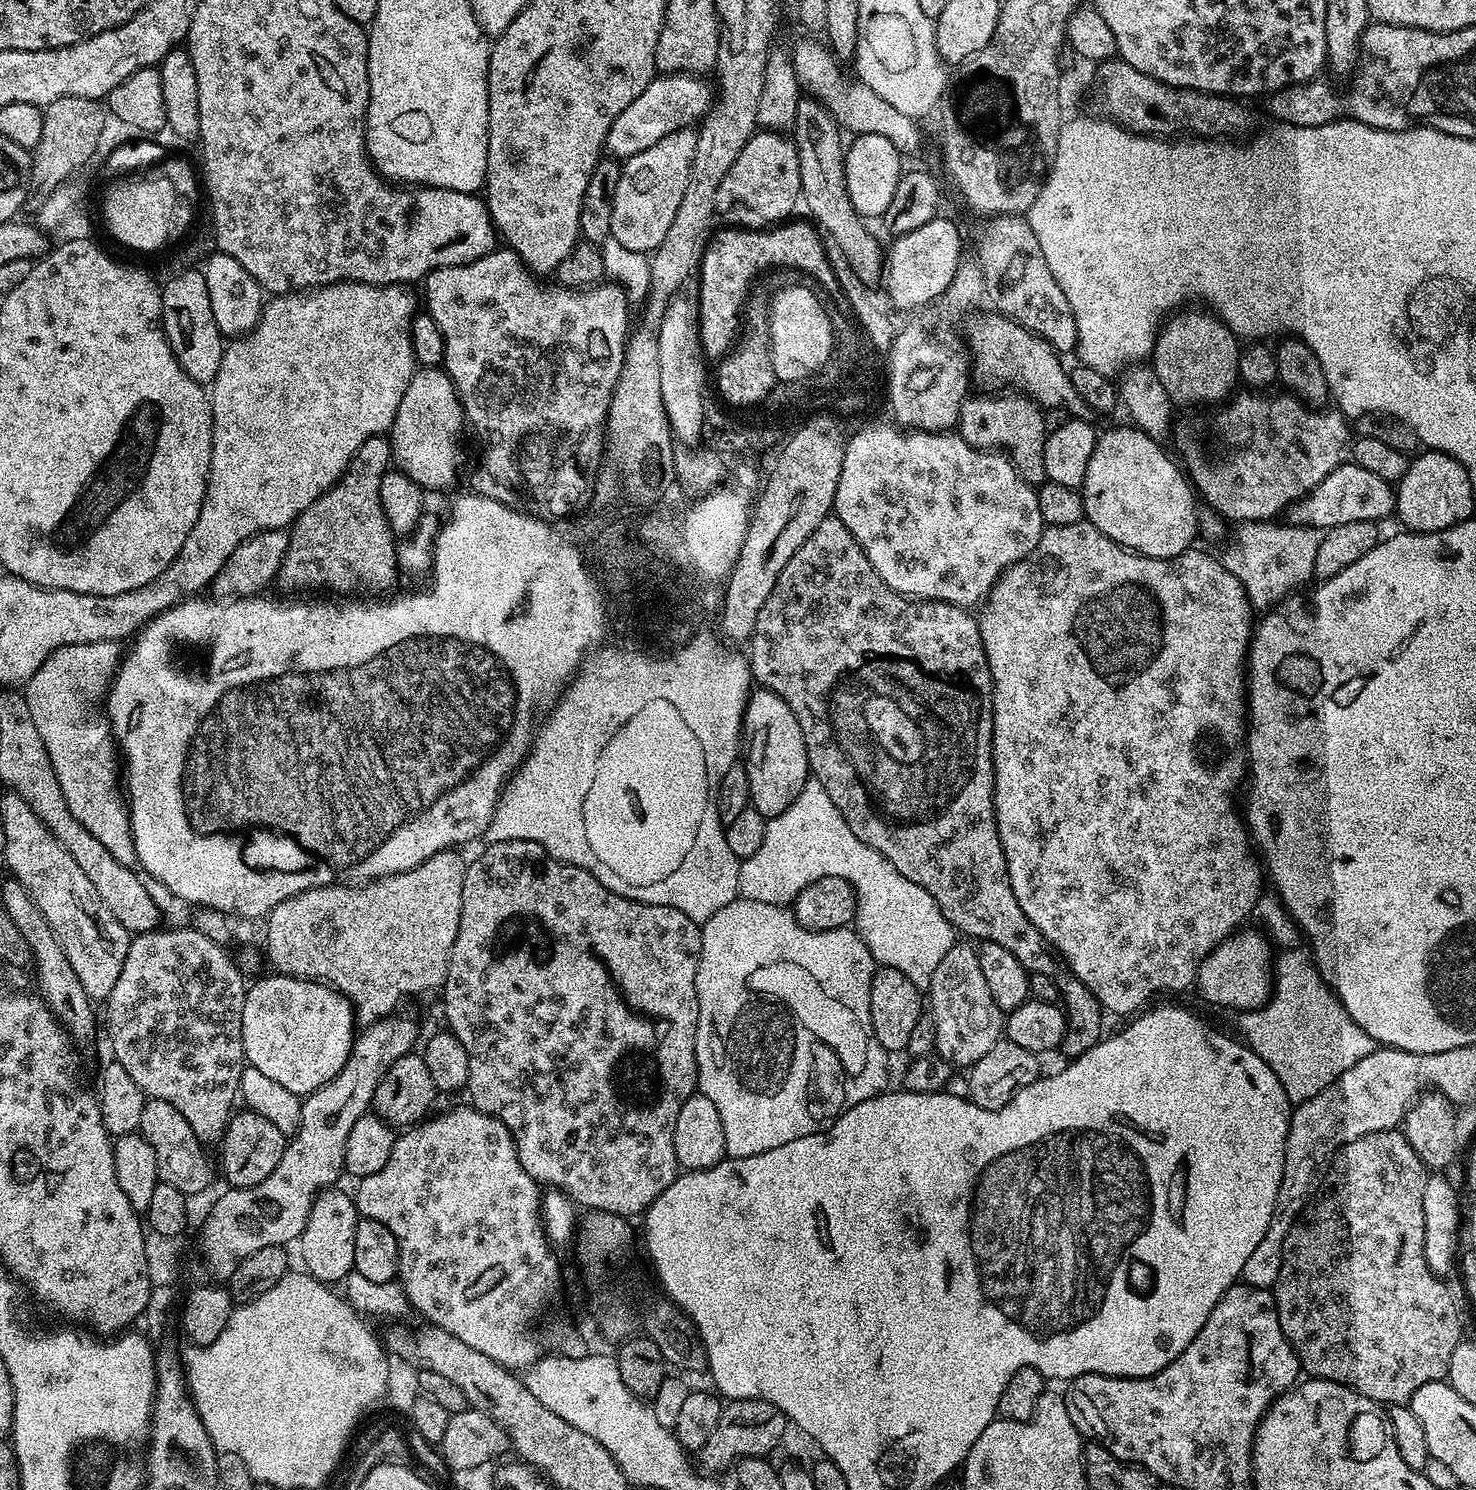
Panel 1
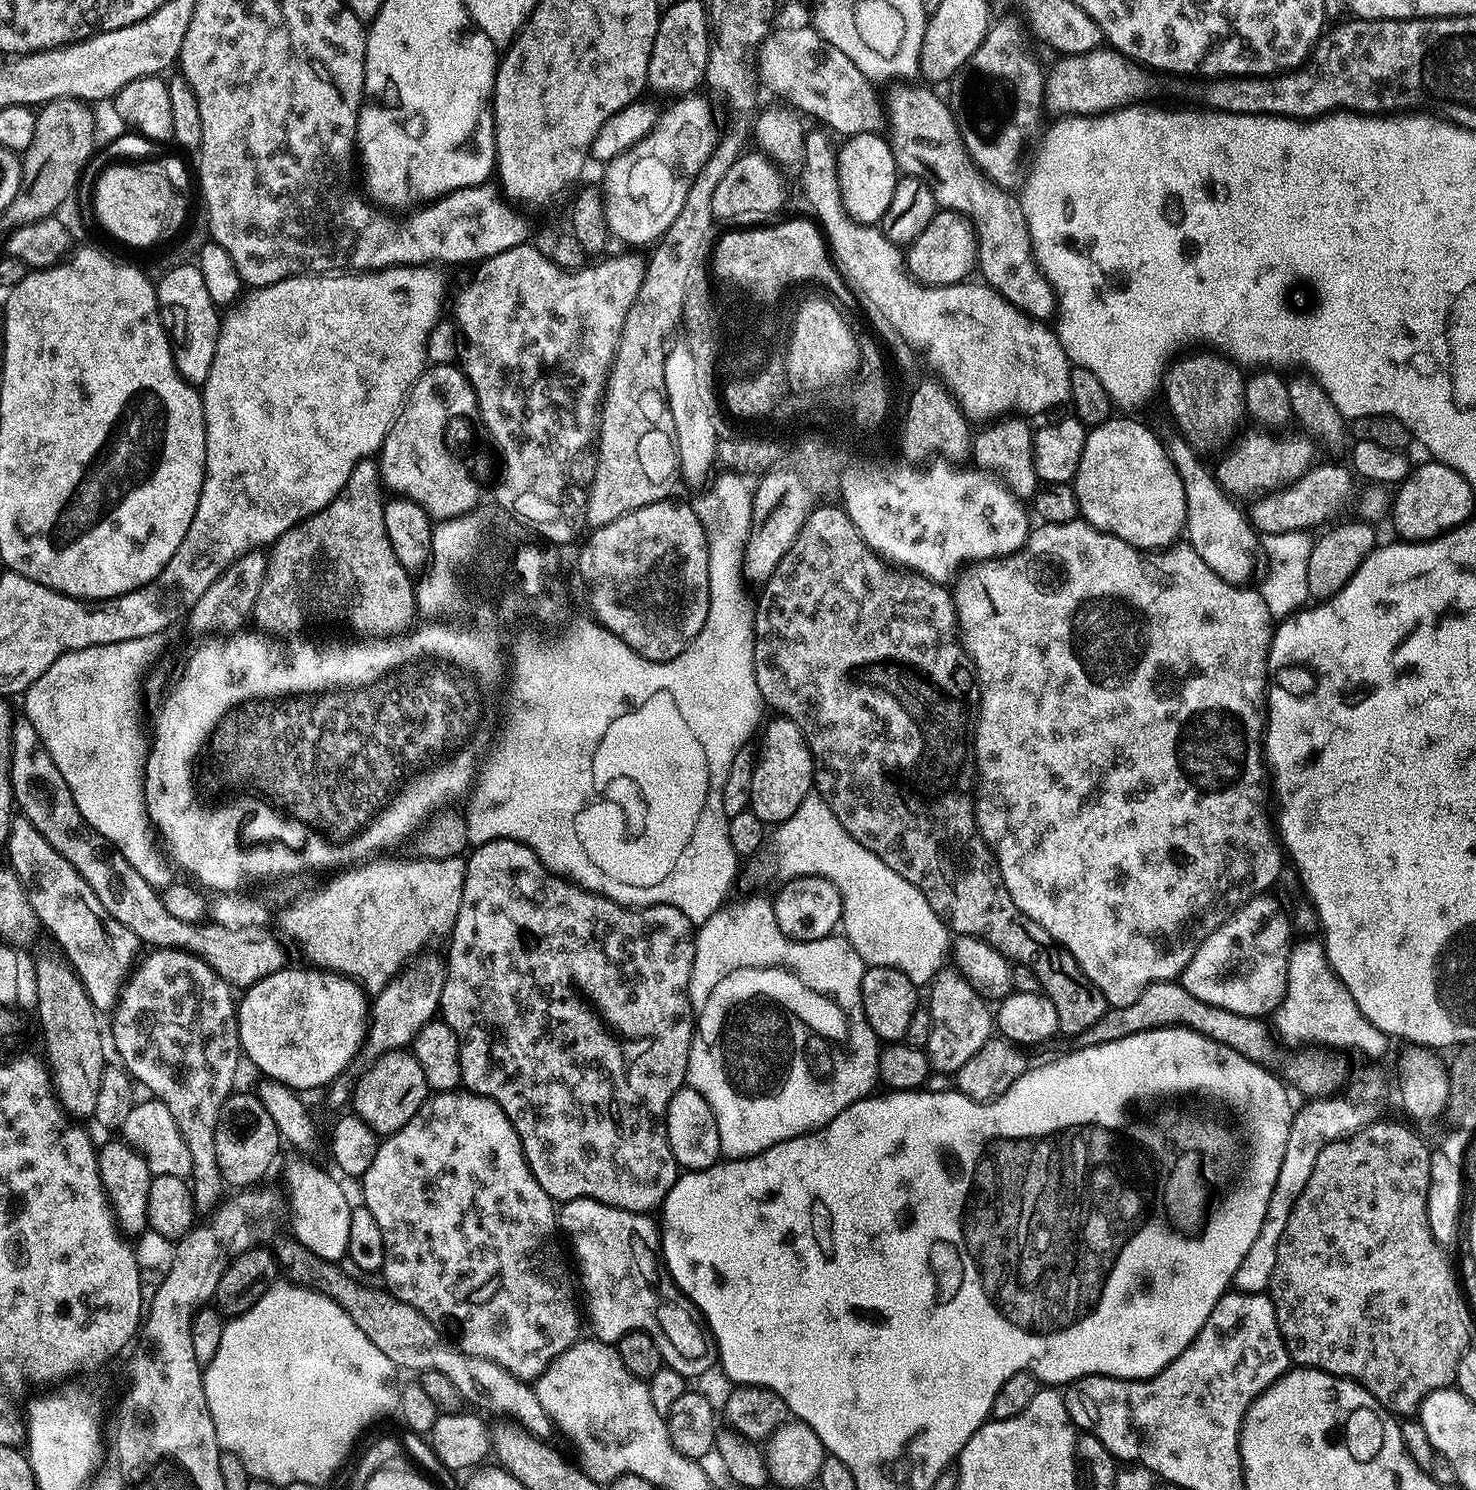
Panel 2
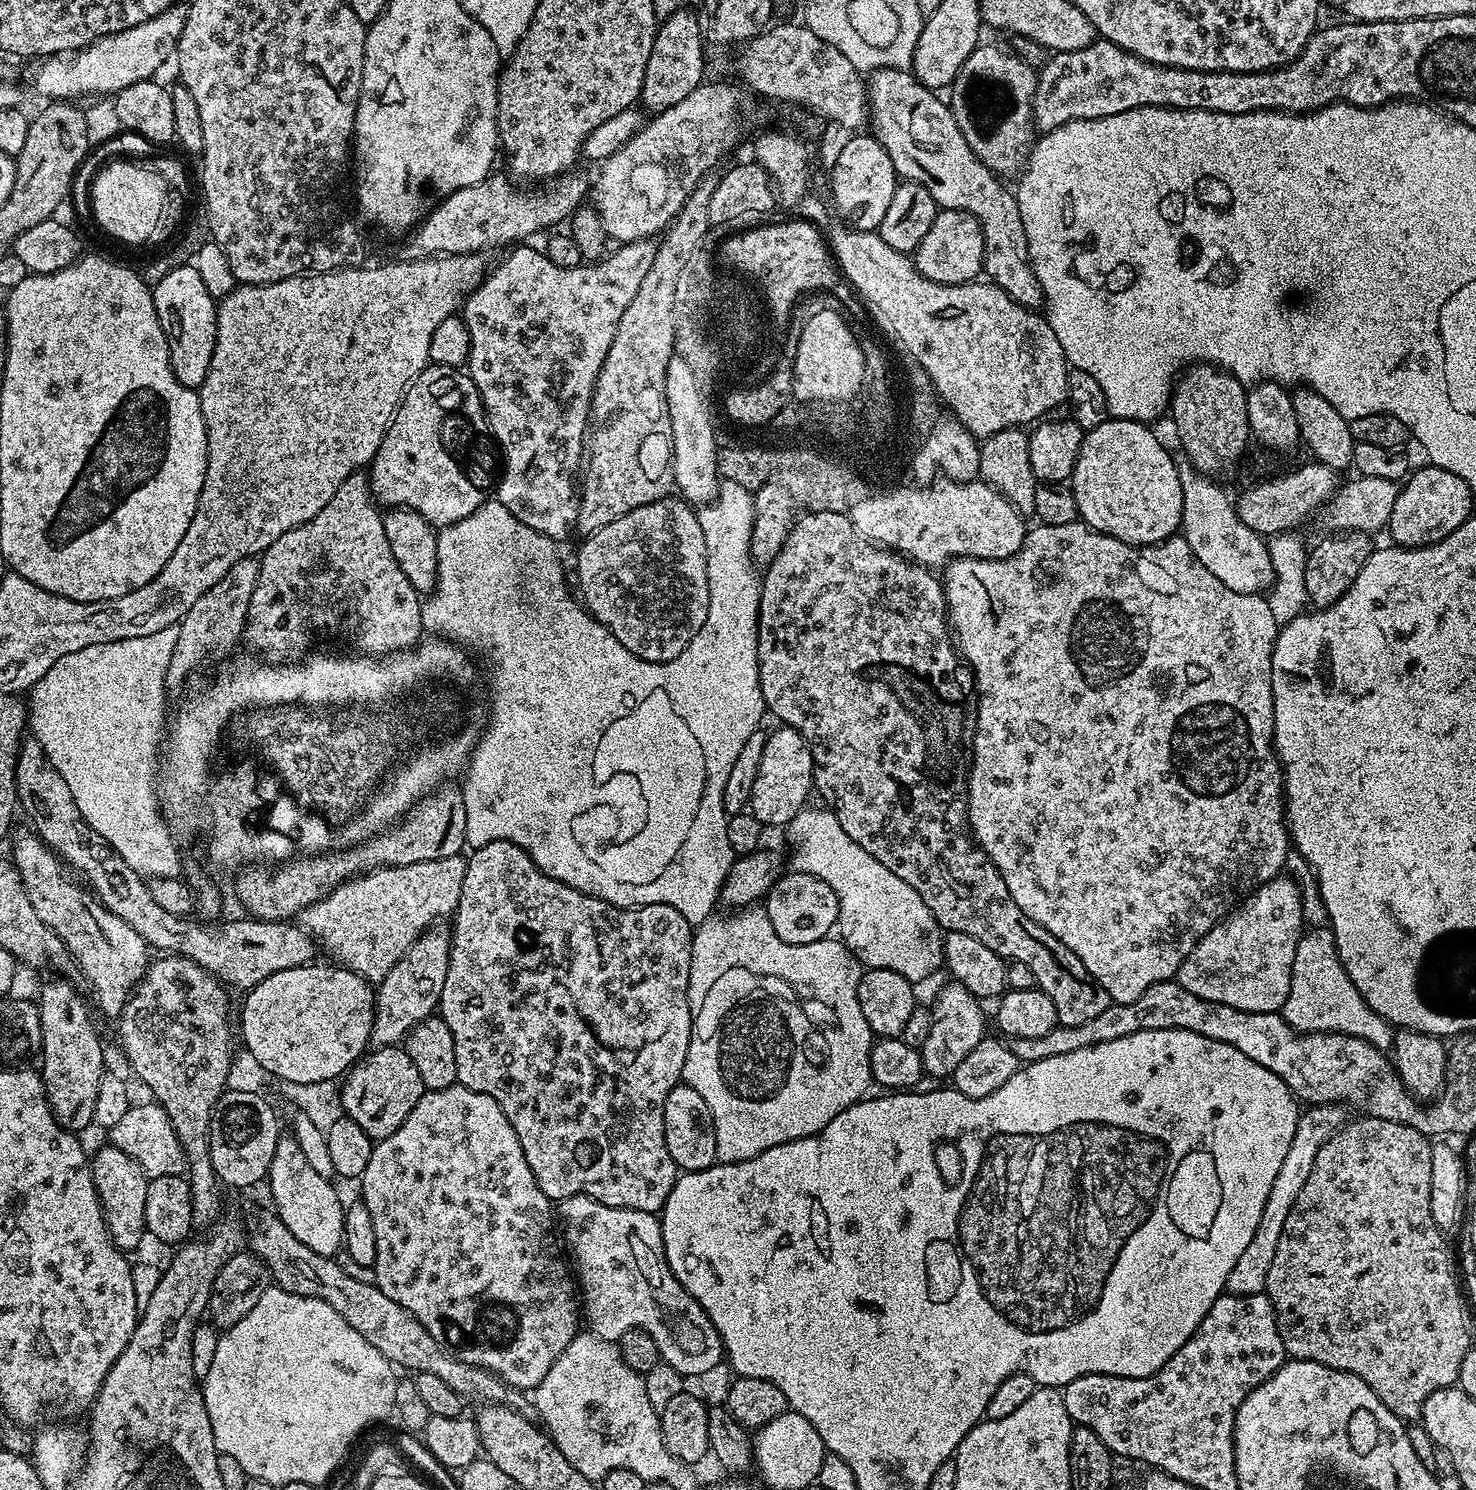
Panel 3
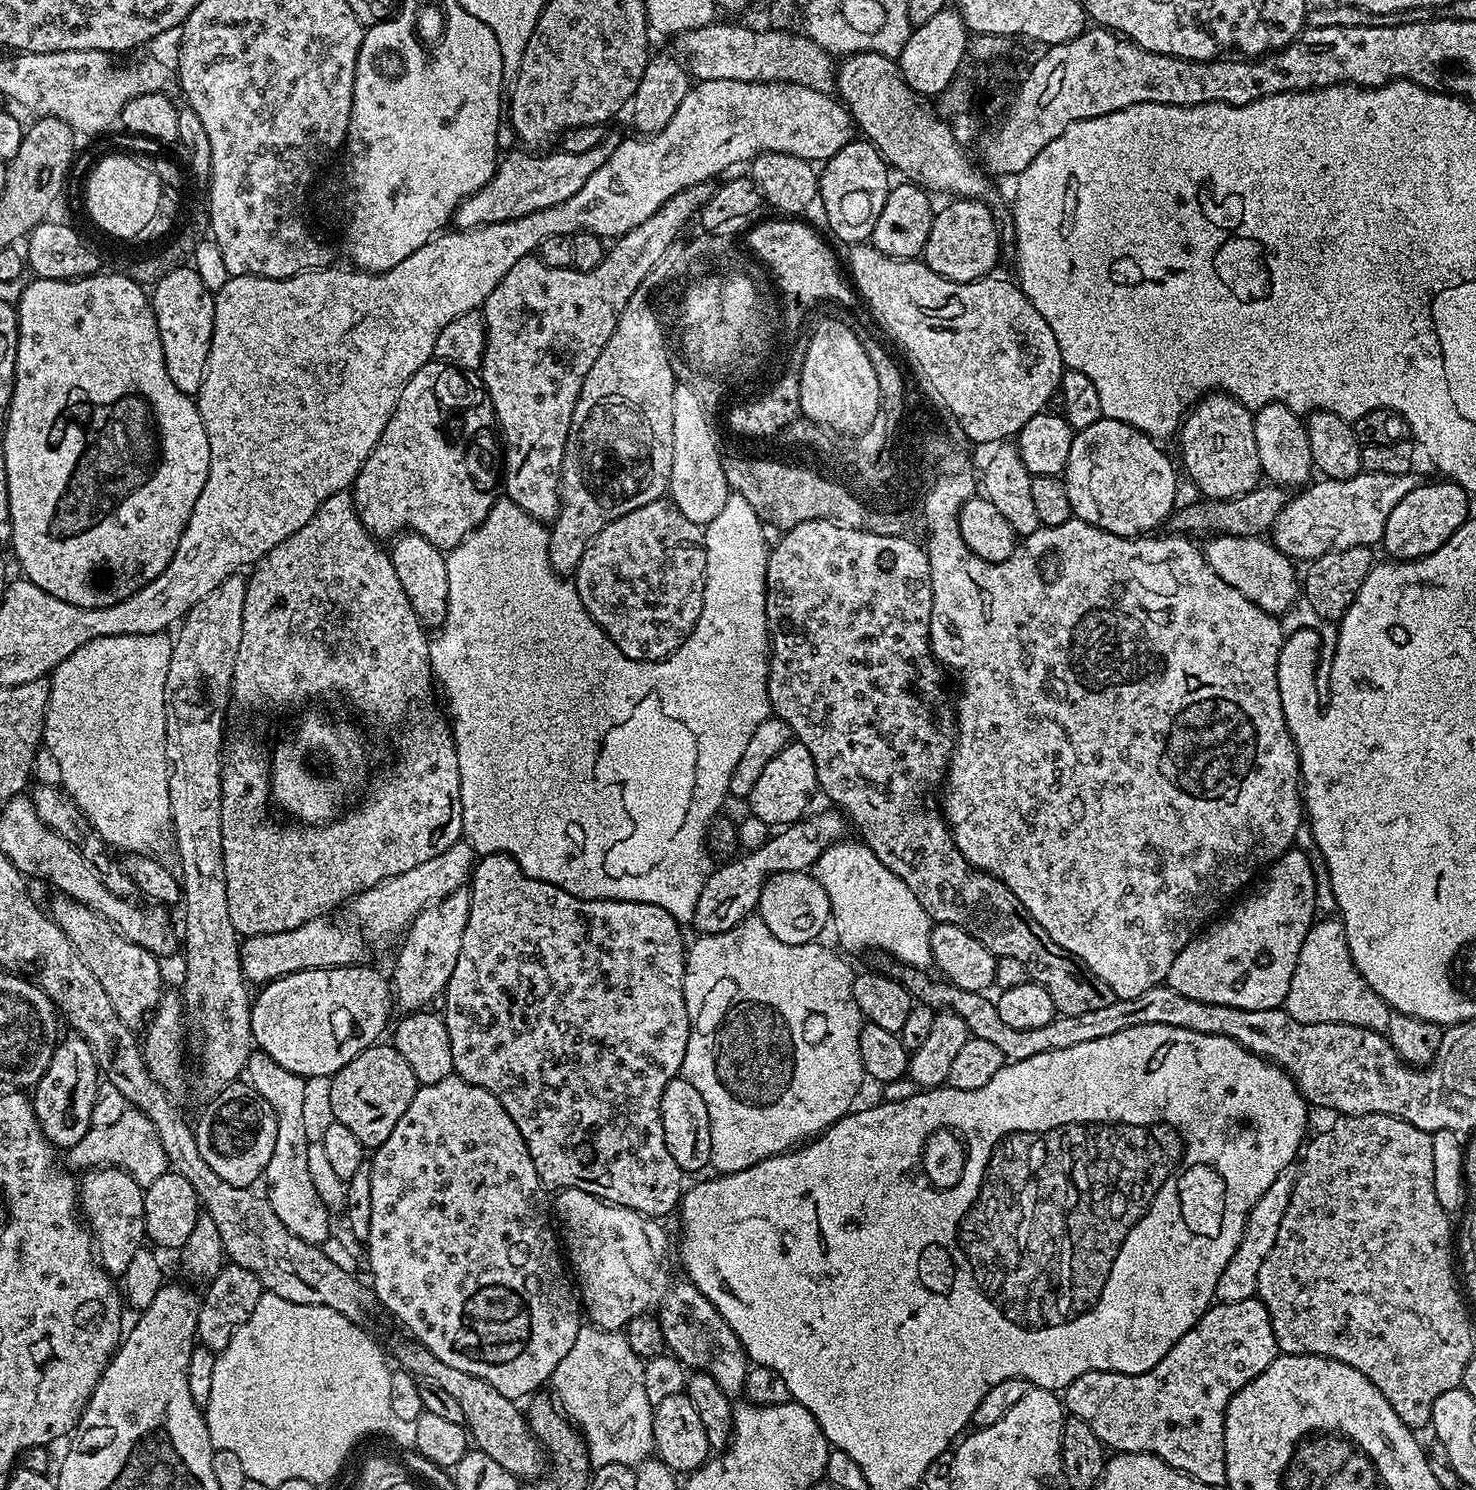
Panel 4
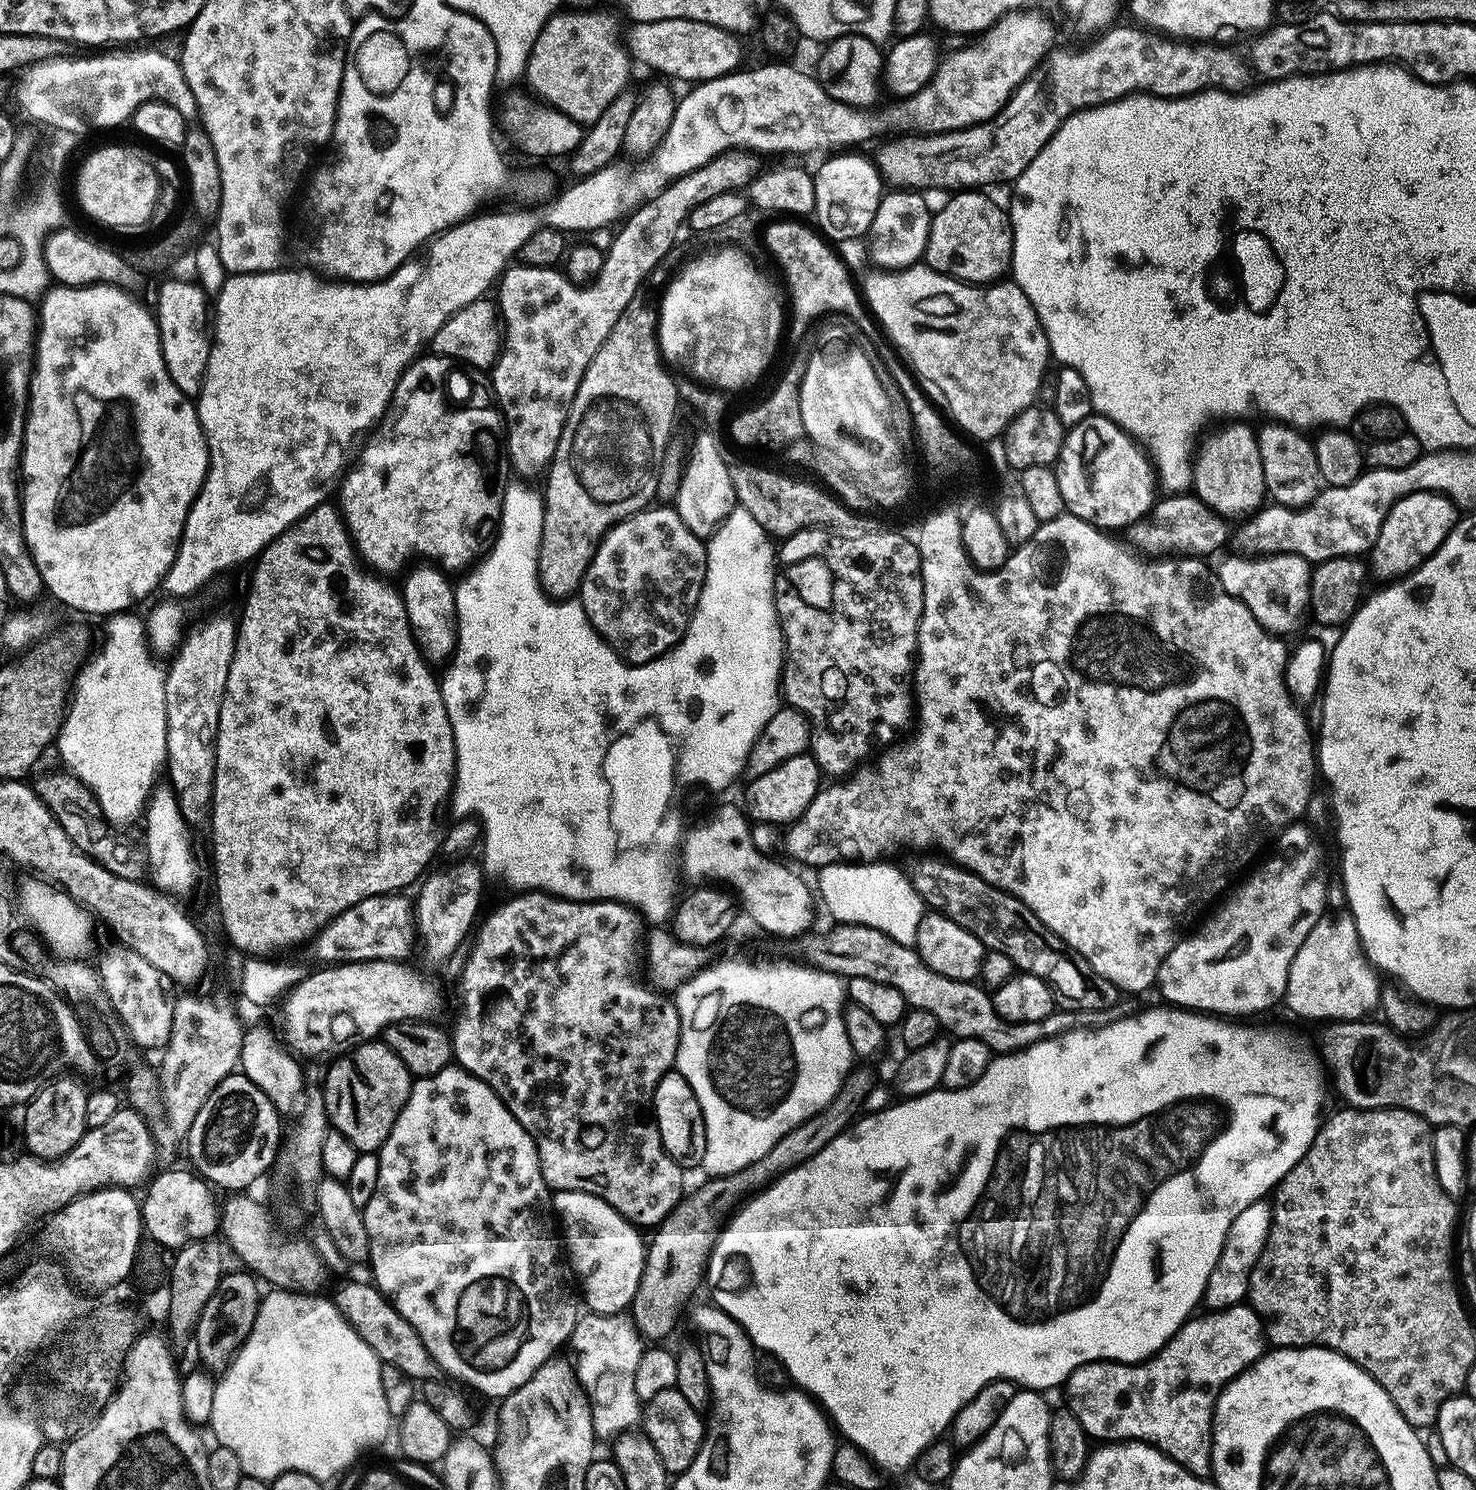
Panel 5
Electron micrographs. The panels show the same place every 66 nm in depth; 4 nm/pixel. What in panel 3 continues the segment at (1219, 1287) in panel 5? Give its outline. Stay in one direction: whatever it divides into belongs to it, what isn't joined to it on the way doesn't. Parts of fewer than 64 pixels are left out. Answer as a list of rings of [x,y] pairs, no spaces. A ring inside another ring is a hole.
[[[1318,1104],[1309,1107],[1301,1115],[1294,1138],[1290,1141],[1290,1150],[1286,1150],[1286,1158],[1282,1161],[1282,1170],[1278,1170],[1278,1178],[1274,1178],[1274,1186],[1270,1186],[1270,1198],[1266,1198],[1262,1222],[1258,1222],[1258,1230],[1254,1230],[1250,1246],[1246,1246],[1238,1262],[1234,1262],[1234,1270],[1230,1270],[1226,1278],[1226,1289],[1231,1295],[1258,1296],[1264,1292],[1266,1274],[1270,1274],[1270,1262],[1274,1262],[1274,1250],[1278,1250],[1278,1238],[1282,1238],[1282,1226],[1302,1186],[1306,1186],[1310,1170],[1314,1170],[1314,1158],[1318,1158],[1318,1150],[1345,1123],[1344,1112],[1343,1107],[1334,1104]]]

